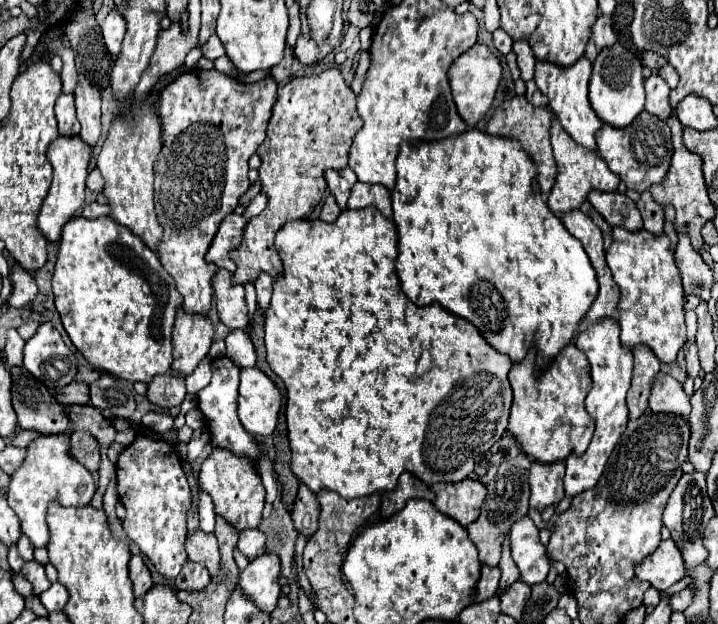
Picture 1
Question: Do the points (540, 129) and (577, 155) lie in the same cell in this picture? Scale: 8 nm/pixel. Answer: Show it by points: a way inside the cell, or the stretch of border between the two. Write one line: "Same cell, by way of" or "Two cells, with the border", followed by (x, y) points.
Two cells, with the border (546, 198), (552, 191), (557, 174), (550, 138), (552, 112)

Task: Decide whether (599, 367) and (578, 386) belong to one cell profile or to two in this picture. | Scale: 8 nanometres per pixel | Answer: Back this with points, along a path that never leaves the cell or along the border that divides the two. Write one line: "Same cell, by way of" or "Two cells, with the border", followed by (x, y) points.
Two cells, with the border (591, 440), (595, 421), (593, 421), (585, 407), (585, 399), (591, 388), (590, 365), (585, 354), (578, 350), (573, 342)

